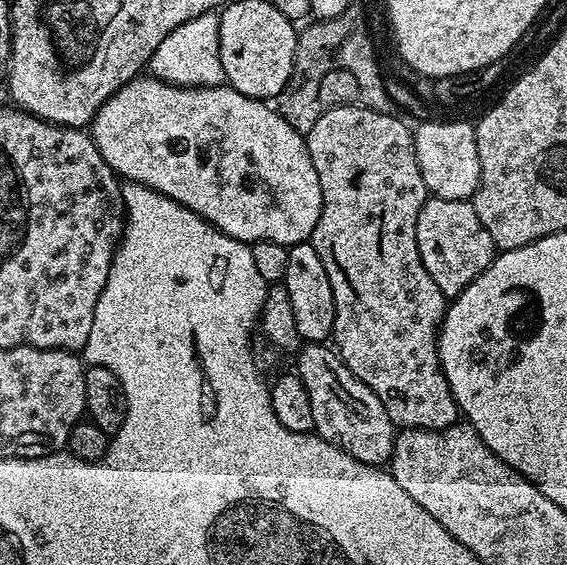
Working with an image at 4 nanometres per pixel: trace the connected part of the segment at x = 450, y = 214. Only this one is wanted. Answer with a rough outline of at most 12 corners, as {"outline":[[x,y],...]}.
{"outline":[[430,196],[420,262],[447,298],[494,261],[470,200]]}

